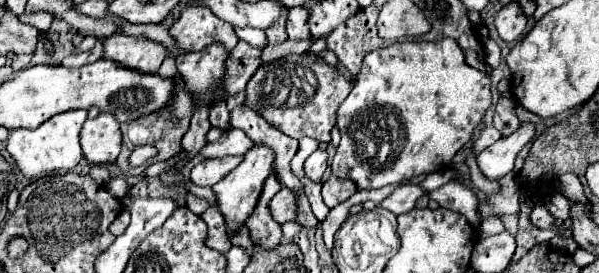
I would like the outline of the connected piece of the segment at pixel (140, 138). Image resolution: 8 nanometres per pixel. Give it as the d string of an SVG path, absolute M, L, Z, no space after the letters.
M179 77L177 79L177 93L175 93L175 99L163 107L159 113L153 113L153 115L147 115L143 119L135 119L135 121L127 121L127 123L121 123L121 133L123 133L123 149L117 157L117 167L123 171L125 179L133 181L135 177L141 177L143 175L143 167L137 167L137 169L131 169L127 167L127 157L131 155L131 151L137 147L137 145L153 145L157 147L159 155L155 157L155 161L165 161L169 159L171 155L177 155L181 151L181 139L183 135L187 133L187 127L189 127L189 119L193 115L193 109L195 109L195 103L191 99L191 95L185 91L183 87L183 79Z

